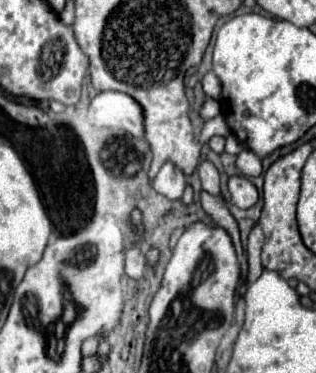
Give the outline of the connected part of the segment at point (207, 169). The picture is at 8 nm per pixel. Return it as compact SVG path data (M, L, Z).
M205 160L199 164L199 178L203 184L203 190L209 194L219 194L219 172L213 166L213 162Z

